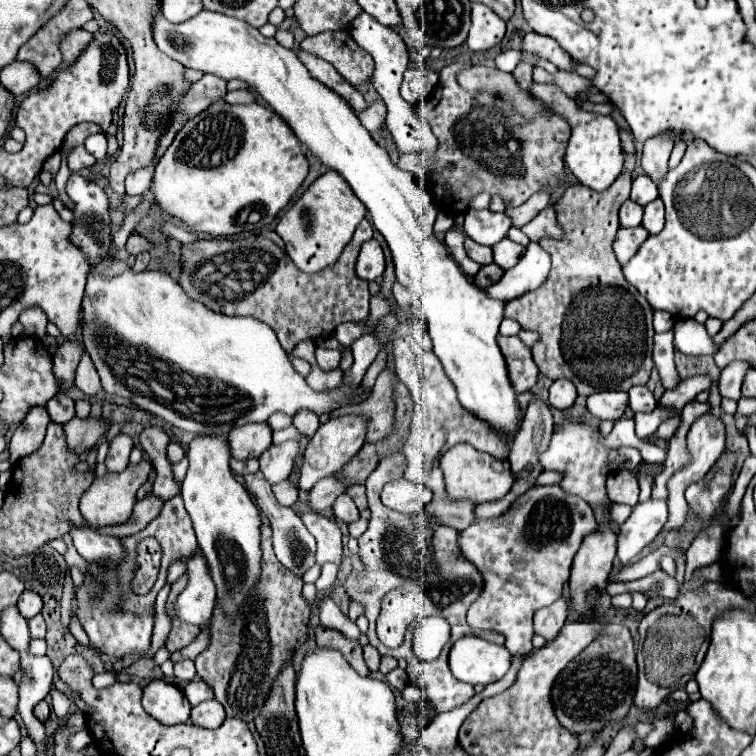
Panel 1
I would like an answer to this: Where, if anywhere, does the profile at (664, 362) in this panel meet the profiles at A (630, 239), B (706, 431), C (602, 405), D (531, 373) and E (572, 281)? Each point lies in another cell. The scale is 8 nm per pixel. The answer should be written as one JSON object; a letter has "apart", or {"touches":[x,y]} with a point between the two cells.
{"A":"apart","B":"apart","C":"apart","D":"apart","E":{"touches":[652,349]}}

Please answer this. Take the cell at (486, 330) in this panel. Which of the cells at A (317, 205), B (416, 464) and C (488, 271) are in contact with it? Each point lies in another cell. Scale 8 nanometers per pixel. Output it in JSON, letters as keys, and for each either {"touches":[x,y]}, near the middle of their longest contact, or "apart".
{"A":{"touches":[350,189]},"B":{"touches":[464,407]},"C":{"touches":[476,285]}}

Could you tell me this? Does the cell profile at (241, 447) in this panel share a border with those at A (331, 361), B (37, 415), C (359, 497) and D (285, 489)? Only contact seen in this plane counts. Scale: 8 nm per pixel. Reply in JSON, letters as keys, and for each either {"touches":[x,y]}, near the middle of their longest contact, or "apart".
{"A":"apart","B":"apart","C":"apart","D":"apart"}

